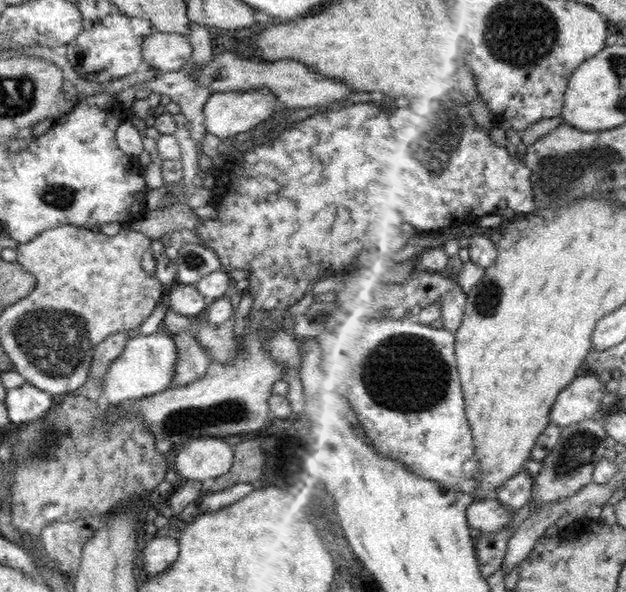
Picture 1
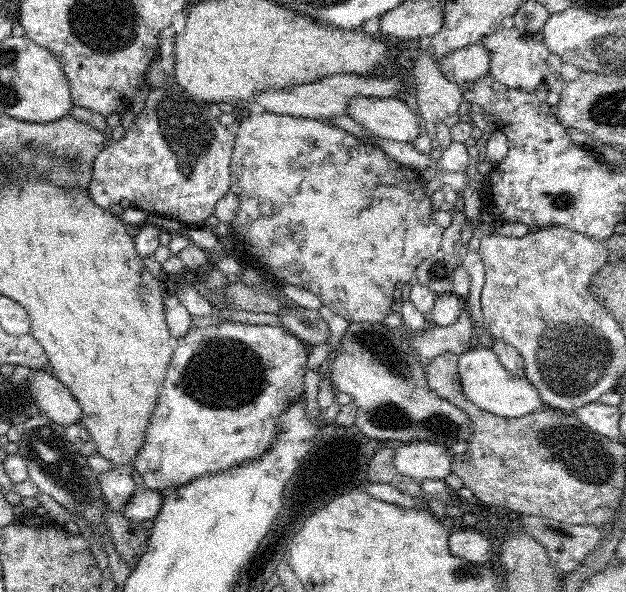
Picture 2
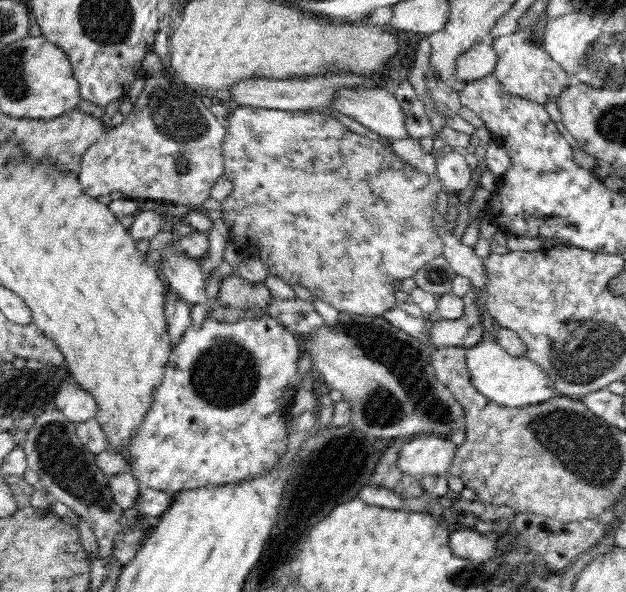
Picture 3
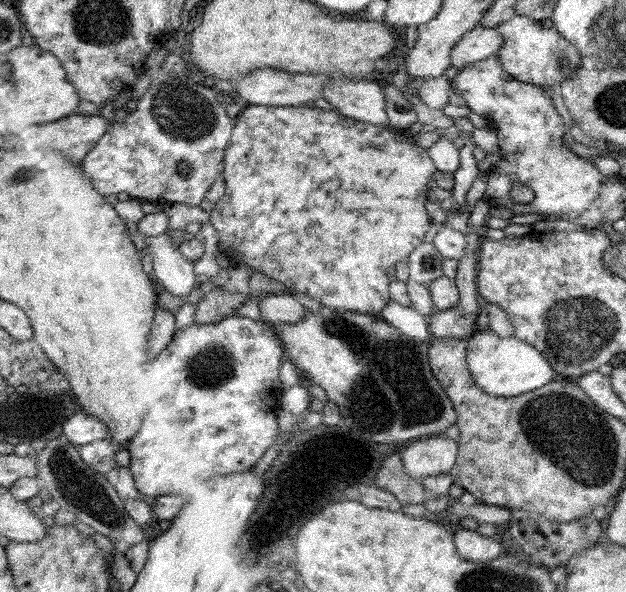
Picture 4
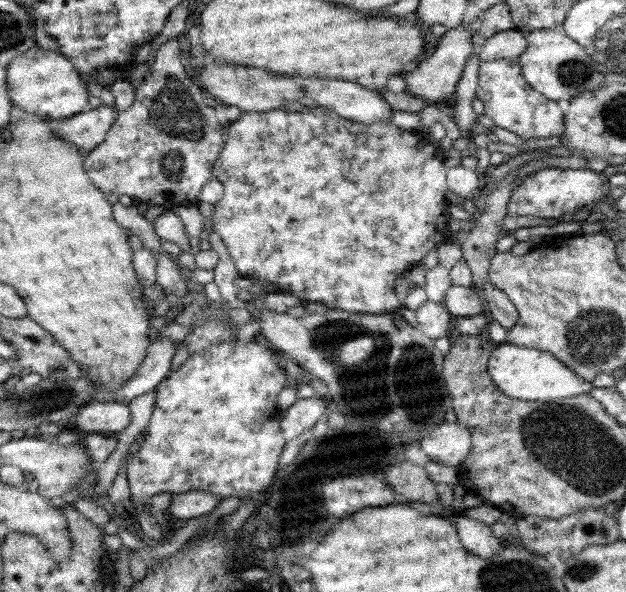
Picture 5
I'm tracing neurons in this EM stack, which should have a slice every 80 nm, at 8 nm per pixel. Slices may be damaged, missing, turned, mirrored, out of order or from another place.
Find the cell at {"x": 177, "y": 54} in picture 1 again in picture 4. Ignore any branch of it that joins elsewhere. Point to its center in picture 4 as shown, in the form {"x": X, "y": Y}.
{"x": 479, "y": 44}

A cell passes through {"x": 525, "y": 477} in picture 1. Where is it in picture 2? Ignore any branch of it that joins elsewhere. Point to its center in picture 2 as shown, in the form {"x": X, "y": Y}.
{"x": 118, "y": 489}

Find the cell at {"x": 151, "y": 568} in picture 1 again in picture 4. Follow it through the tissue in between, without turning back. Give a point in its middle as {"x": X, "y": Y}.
{"x": 471, "y": 547}

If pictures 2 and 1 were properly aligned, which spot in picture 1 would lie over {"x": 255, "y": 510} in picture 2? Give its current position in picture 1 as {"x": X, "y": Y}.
{"x": 367, "y": 523}

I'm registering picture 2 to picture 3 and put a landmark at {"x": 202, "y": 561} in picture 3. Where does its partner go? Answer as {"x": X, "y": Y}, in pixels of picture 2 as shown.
{"x": 199, "y": 557}

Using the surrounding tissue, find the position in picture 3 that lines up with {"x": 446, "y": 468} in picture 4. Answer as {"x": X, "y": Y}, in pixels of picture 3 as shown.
{"x": 447, "y": 463}

